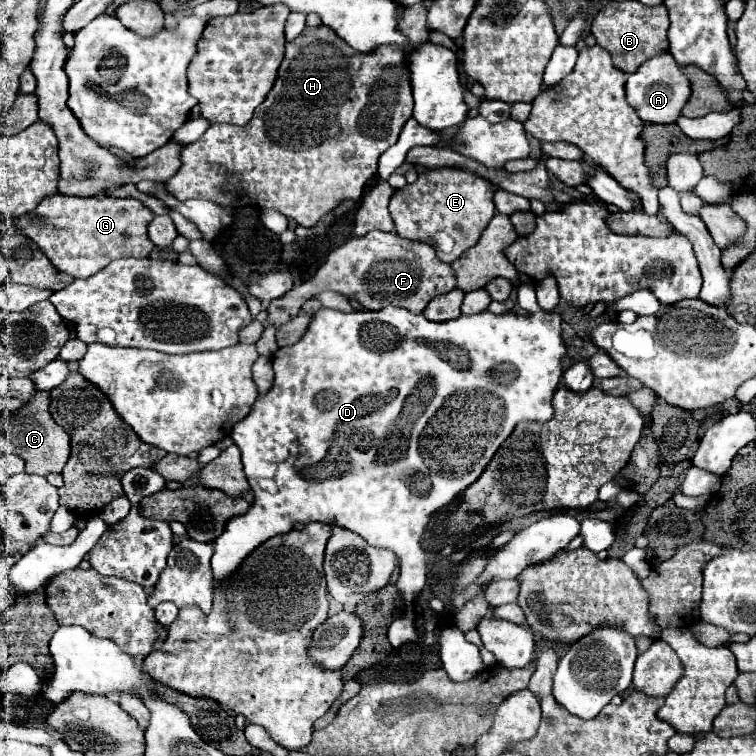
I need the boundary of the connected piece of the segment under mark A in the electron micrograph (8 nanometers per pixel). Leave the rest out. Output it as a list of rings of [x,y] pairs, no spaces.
[[[670,53],[648,59],[626,81],[626,99],[644,123],[674,123],[690,97],[690,81]]]

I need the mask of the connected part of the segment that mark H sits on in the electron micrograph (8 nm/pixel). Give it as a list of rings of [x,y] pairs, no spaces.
[[[326,25],[306,27],[294,41],[286,43],[286,55],[284,55],[284,61],[282,61],[282,65],[278,69],[278,79],[276,79],[272,91],[266,95],[264,103],[260,107],[256,107],[254,117],[244,127],[236,127],[236,125],[228,125],[228,123],[212,123],[208,127],[208,131],[196,143],[190,143],[190,145],[186,145],[182,149],[182,153],[180,153],[182,167],[178,169],[178,173],[172,179],[166,181],[166,189],[178,201],[186,201],[186,199],[208,199],[208,201],[218,201],[220,205],[226,205],[230,211],[232,211],[232,207],[240,207],[240,205],[272,207],[272,209],[284,213],[286,217],[294,219],[298,225],[312,227],[324,213],[328,213],[330,209],[334,209],[344,199],[358,201],[362,197],[362,191],[364,191],[366,181],[372,179],[374,173],[376,173],[380,155],[390,145],[396,143],[402,125],[410,117],[412,117],[410,67],[408,67],[408,53],[402,47],[398,47],[398,45],[380,45],[380,47],[376,47],[370,53],[354,53],[350,57],[350,45],[348,43],[342,43],[342,39],[330,27],[326,27]]]

